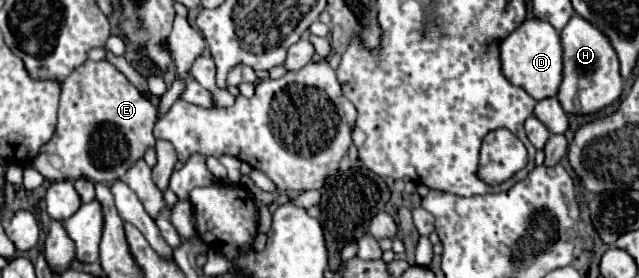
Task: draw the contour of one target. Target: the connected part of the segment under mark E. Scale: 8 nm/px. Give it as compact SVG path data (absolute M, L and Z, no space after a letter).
M86 60L62 82L56 136L52 136L52 140L42 148L42 152L28 166L36 168L48 180L76 180L84 176L92 182L112 184L116 182L116 178L124 178L124 174L140 158L144 158L148 148L154 148L156 138L152 130L154 130L156 118L158 118L158 110L134 84L128 82L128 78L120 70L116 70L106 60L100 60L100 62Z

